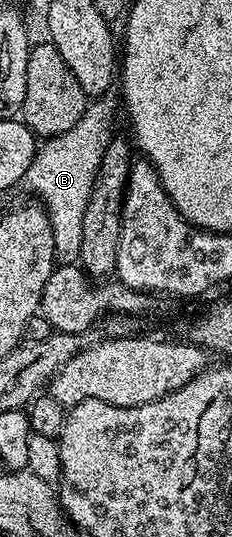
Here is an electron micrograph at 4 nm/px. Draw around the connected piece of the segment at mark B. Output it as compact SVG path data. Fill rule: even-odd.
M113 84L102 96L88 101L87 111L65 132L56 138L48 138L36 149L35 159L29 164L25 186L36 194L46 210L55 241L55 253L60 259L75 260L81 248L81 220L85 220L85 208L93 192L95 177L103 159L103 153L113 137L115 113L122 109L122 89Z

